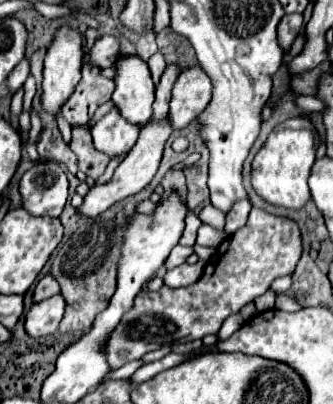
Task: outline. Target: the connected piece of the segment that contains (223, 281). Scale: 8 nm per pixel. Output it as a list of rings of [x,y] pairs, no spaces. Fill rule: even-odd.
[[[253,208],[247,224],[215,252],[195,284],[185,288],[161,286],[157,292],[139,292],[131,312],[123,314],[121,324],[117,324],[115,332],[107,338],[105,354],[111,370],[143,358],[143,354],[157,350],[159,346],[193,342],[207,334],[217,334],[227,316],[263,296],[275,278],[291,274],[301,254],[301,230],[293,220],[273,216],[263,208]]]

